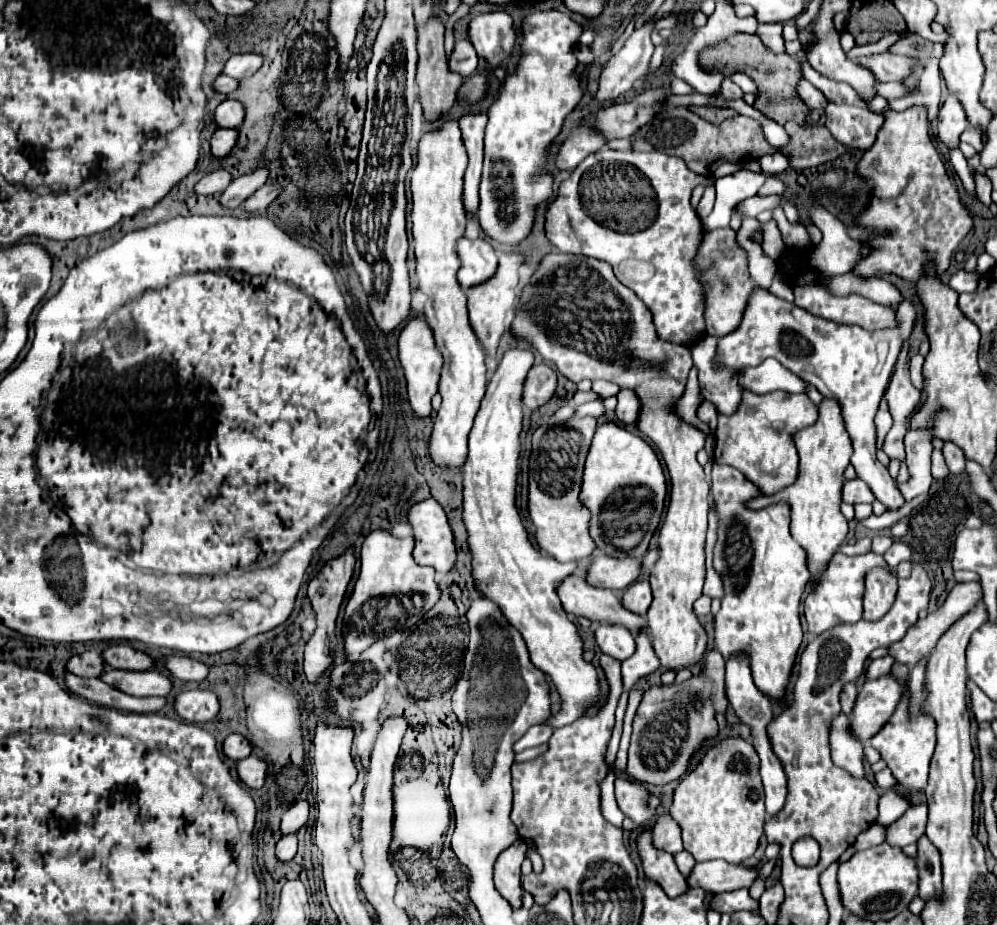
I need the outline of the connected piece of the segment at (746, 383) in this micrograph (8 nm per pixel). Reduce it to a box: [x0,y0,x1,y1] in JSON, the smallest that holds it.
[740,360,804,394]

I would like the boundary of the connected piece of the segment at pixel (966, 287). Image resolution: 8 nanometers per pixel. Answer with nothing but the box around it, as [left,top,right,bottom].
[950,270,978,292]

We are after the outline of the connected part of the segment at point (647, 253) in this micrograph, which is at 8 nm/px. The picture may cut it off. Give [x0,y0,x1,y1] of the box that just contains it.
[546,150,712,346]

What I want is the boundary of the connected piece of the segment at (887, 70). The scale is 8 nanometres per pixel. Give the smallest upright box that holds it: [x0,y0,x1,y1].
[858,52,914,82]

